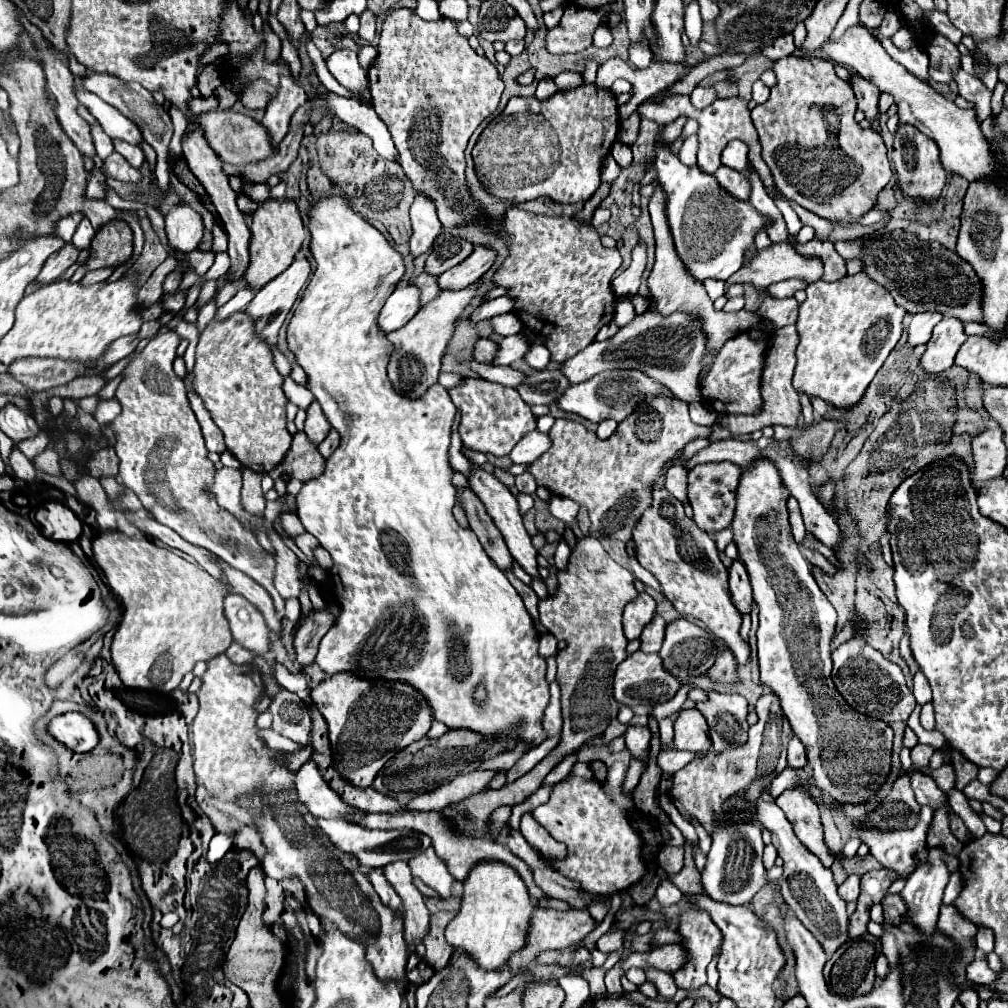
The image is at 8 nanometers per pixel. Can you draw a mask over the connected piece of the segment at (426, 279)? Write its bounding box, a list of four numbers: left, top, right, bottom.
[413,272,439,304]

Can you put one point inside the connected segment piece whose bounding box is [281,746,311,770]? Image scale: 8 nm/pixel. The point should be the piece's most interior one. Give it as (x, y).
(295, 759)

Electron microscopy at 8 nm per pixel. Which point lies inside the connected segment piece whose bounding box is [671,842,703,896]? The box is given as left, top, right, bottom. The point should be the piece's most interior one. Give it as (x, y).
(687, 880)

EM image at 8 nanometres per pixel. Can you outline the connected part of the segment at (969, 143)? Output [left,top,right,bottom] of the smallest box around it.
[821,24,997,182]

